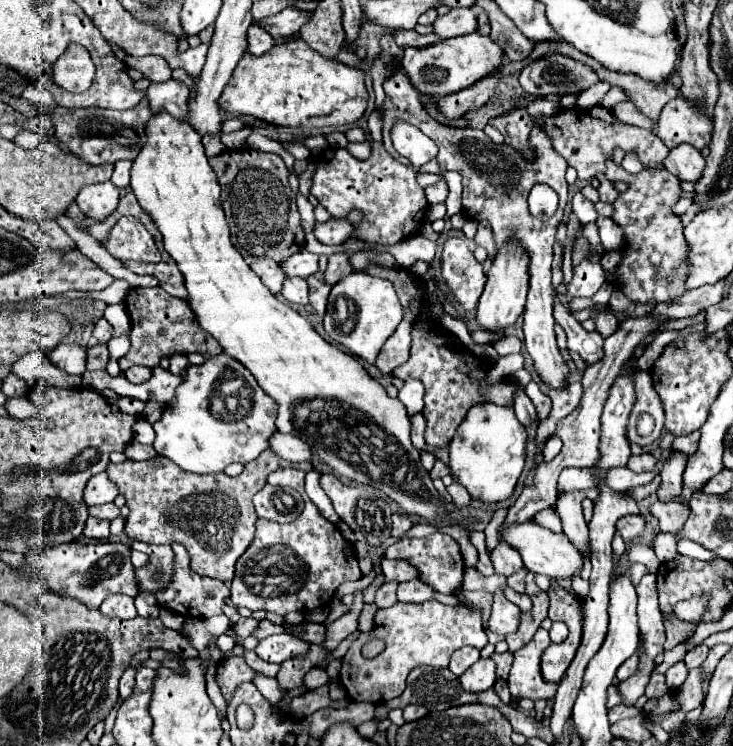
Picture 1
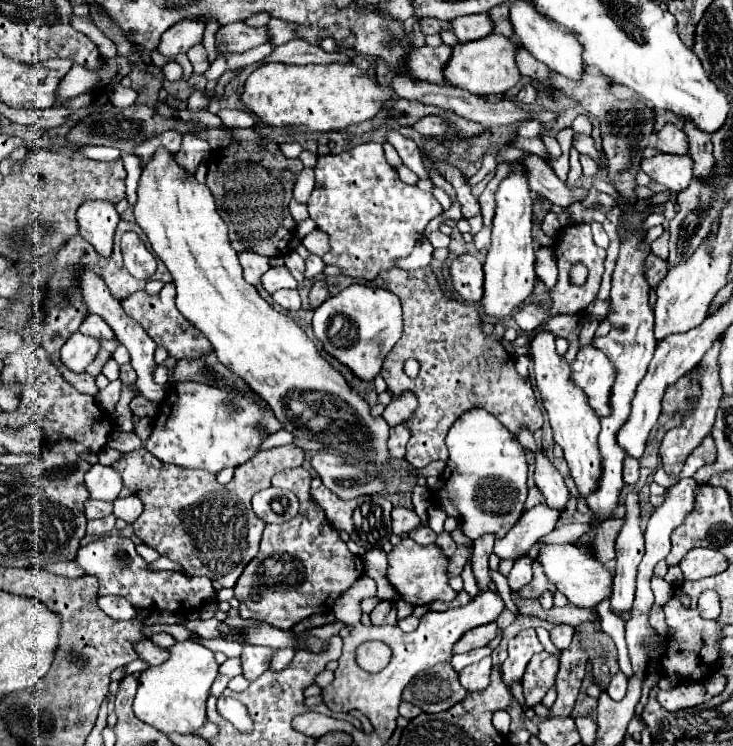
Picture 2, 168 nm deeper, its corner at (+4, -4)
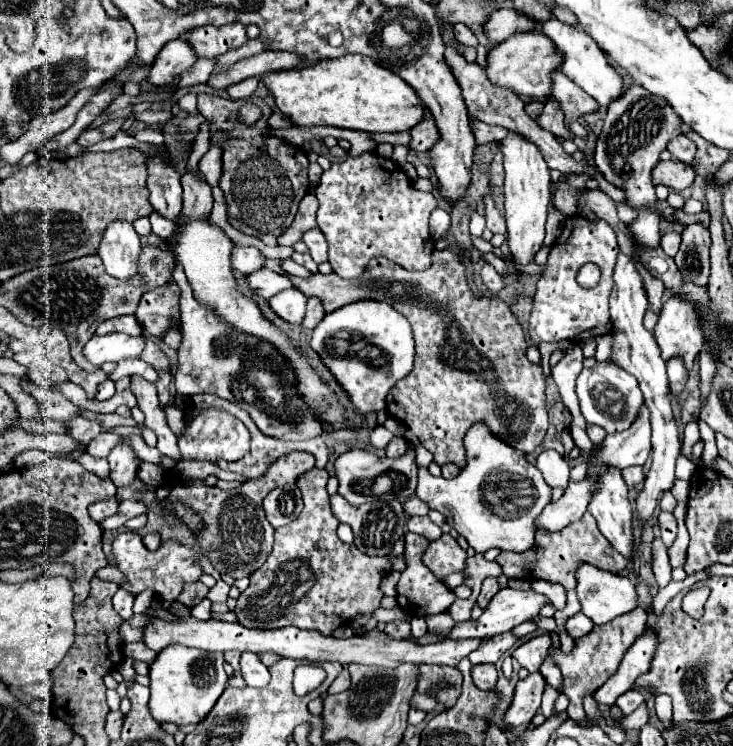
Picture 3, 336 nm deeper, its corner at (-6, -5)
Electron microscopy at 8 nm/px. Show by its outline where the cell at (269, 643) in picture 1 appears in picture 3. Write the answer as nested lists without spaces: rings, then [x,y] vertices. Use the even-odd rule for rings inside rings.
[[[243,652],[241,654],[241,660],[239,660],[239,666],[241,666],[241,676],[243,680],[247,682],[247,686],[263,686],[267,684],[269,680],[269,670],[267,666],[257,658],[257,654],[251,654],[251,652]]]

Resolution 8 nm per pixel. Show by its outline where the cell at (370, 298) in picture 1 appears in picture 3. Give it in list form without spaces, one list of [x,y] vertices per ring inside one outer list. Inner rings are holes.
[[[361,300],[327,314],[315,326],[309,344],[363,416],[383,410],[389,390],[413,368],[415,343],[411,324],[385,302]]]

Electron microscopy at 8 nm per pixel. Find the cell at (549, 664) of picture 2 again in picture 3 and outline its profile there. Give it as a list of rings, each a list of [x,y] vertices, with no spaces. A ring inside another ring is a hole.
[[[539,672],[529,674],[525,680],[519,680],[513,692],[513,702],[503,716],[501,730],[529,724],[541,706],[543,688],[545,688],[545,678]]]

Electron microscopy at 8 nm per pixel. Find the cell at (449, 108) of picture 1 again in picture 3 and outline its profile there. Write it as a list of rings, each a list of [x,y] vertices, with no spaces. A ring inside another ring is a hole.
[[[431,118],[423,120],[421,124],[417,124],[415,128],[409,130],[411,134],[411,140],[409,140],[409,148],[415,150],[415,152],[427,152],[433,148],[439,132],[435,128],[435,122]]]

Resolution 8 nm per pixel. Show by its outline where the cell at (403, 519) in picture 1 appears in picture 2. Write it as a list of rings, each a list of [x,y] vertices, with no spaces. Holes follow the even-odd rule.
[[[395,507],[393,509],[393,533],[395,535],[407,535],[409,531],[419,527],[419,517],[411,509]]]

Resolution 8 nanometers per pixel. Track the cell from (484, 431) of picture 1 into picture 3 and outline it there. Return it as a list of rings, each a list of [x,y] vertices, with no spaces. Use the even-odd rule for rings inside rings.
[[[473,424],[465,436],[467,466],[453,480],[425,476],[425,468],[419,468],[417,496],[429,504],[431,510],[439,510],[447,524],[463,536],[475,552],[487,552],[491,548],[527,552],[533,546],[535,524],[543,508],[551,502],[551,486],[545,484],[541,472],[525,460],[523,452],[503,444],[497,436],[491,436],[485,424]]]

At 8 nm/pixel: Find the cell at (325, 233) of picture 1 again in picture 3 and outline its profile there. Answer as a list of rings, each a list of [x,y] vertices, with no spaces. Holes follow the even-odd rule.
[[[313,228],[313,230],[307,230],[307,232],[303,234],[303,242],[307,244],[311,258],[313,258],[317,264],[327,262],[327,240],[323,238],[323,234],[321,234],[319,230],[315,230],[315,228]]]

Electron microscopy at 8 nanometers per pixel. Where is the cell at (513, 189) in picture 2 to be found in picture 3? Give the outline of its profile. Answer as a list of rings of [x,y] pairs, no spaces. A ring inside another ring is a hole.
[[[509,132],[501,140],[501,152],[505,160],[505,216],[511,260],[517,264],[527,264],[533,262],[535,252],[541,248],[545,238],[545,220],[551,196],[549,166],[541,156],[541,150],[517,132]]]

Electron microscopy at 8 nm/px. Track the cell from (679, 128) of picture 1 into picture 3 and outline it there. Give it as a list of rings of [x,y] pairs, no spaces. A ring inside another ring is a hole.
[[[679,134],[675,140],[671,140],[667,150],[673,154],[675,160],[681,160],[685,164],[691,164],[695,158],[695,144],[685,134]]]

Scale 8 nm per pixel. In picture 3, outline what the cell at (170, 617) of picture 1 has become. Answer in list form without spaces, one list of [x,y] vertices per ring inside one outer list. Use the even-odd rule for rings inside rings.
[[[193,616],[177,618],[177,620],[159,620],[153,618],[145,624],[143,638],[147,648],[153,652],[163,650],[171,644],[183,644],[183,646],[195,646],[209,652],[227,652],[227,650],[239,650],[239,652],[275,652],[285,658],[297,658],[297,660],[309,660],[309,662],[323,662],[323,660],[337,660],[341,664],[367,664],[367,666],[381,666],[381,668],[397,668],[399,664],[411,662],[411,664],[437,664],[437,666],[457,666],[461,658],[469,656],[479,646],[479,640],[439,640],[435,644],[419,644],[415,640],[373,640],[373,638],[349,638],[339,640],[333,636],[323,636],[315,630],[301,630],[301,628],[279,628],[279,630],[249,630],[241,624],[229,624],[219,620],[197,620]]]

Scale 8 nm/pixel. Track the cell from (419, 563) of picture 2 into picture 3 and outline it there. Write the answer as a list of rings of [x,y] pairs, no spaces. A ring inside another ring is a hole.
[[[405,534],[405,560],[407,560],[407,568],[401,574],[401,580],[397,584],[397,602],[399,606],[405,610],[405,614],[409,614],[411,618],[419,616],[419,618],[427,618],[427,616],[435,616],[441,612],[447,612],[449,606],[455,600],[455,594],[441,582],[435,580],[433,572],[421,562],[423,556],[423,548],[427,548],[429,540],[419,536],[419,534]]]

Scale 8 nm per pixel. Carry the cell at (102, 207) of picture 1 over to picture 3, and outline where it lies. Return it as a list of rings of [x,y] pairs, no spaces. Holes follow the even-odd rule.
[[[115,222],[111,228],[107,228],[101,240],[99,256],[109,276],[117,280],[129,280],[139,274],[139,254],[141,242],[133,230],[133,224]]]

